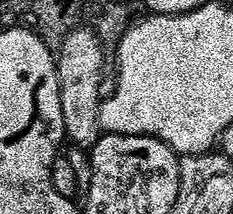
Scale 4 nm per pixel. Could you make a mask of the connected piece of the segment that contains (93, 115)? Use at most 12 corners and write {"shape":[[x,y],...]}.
{"shape":[[88,25],[55,52],[64,134],[100,139],[105,44]]}

